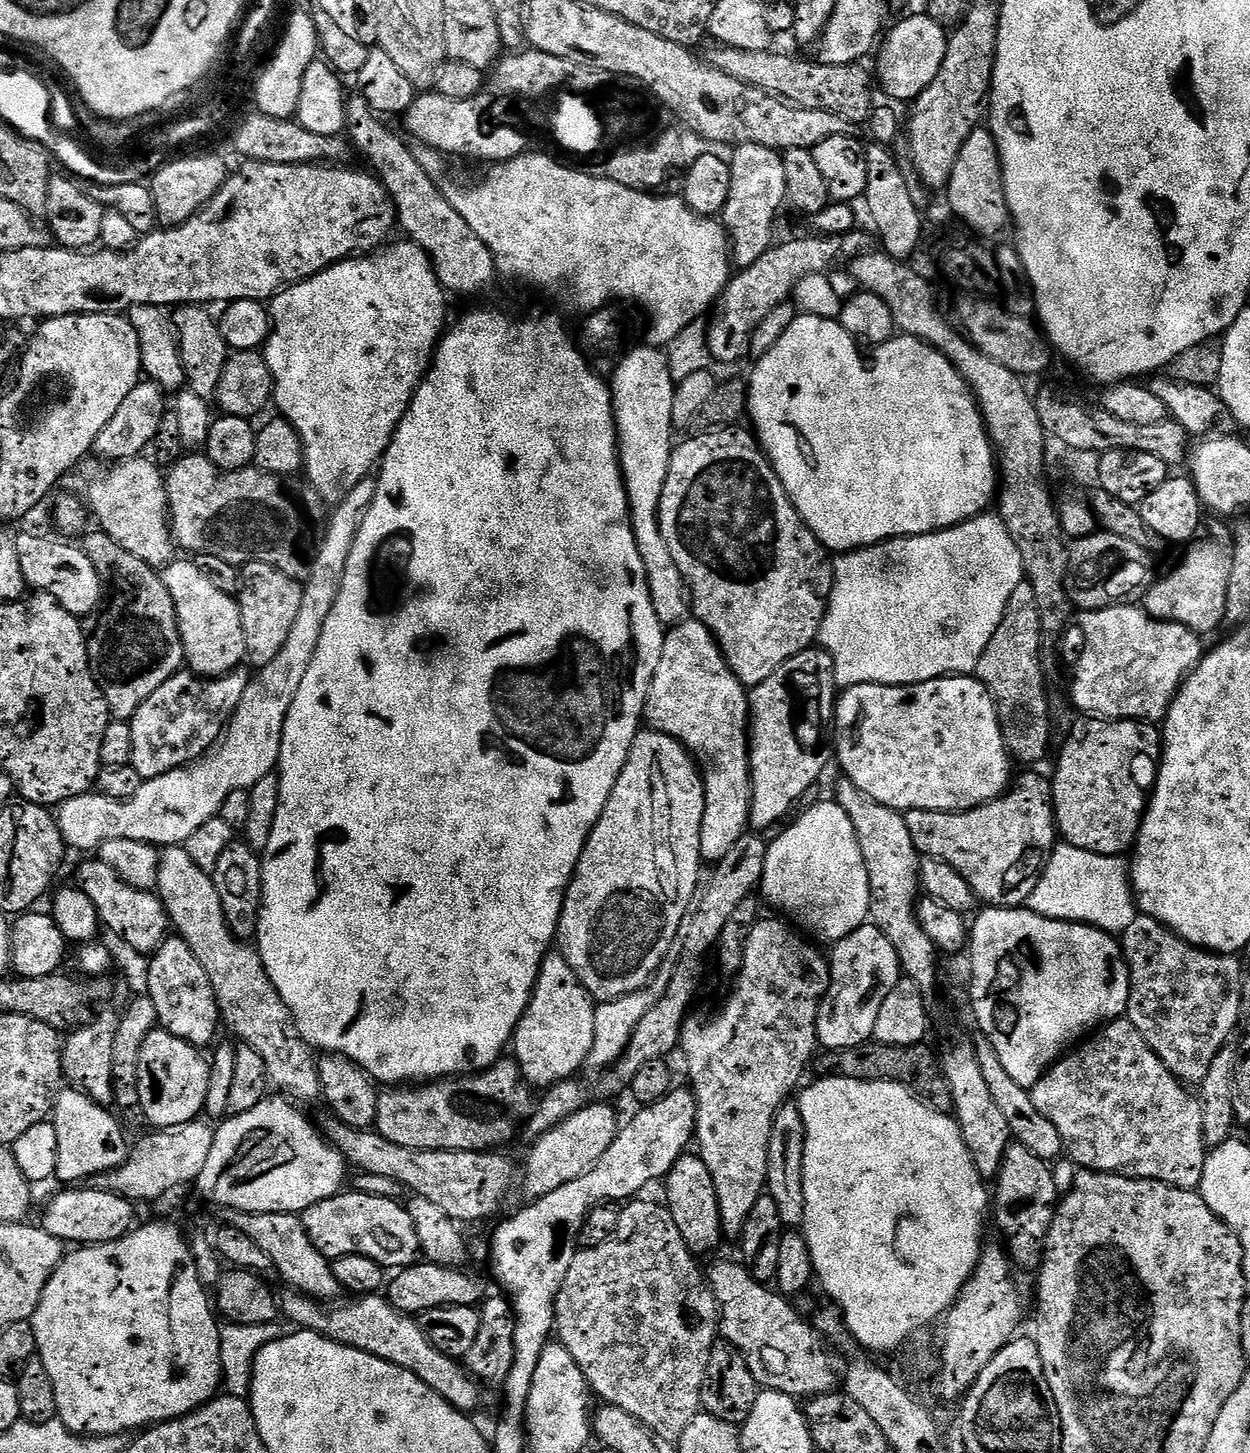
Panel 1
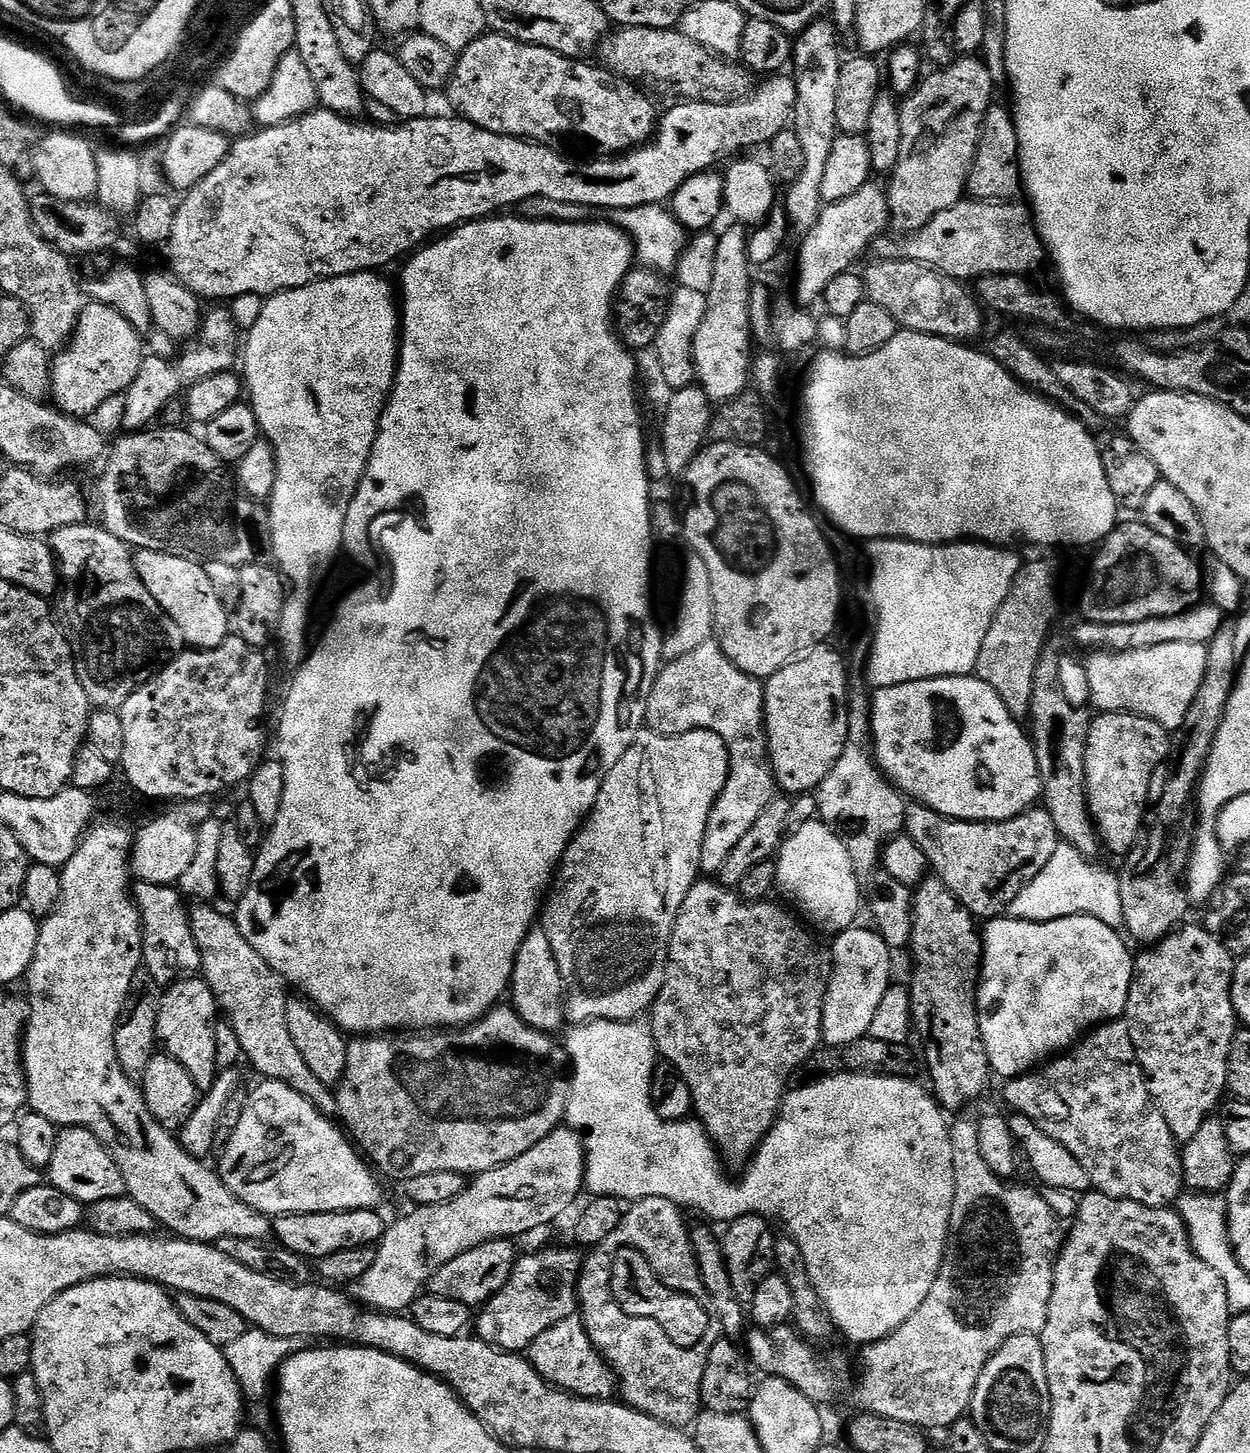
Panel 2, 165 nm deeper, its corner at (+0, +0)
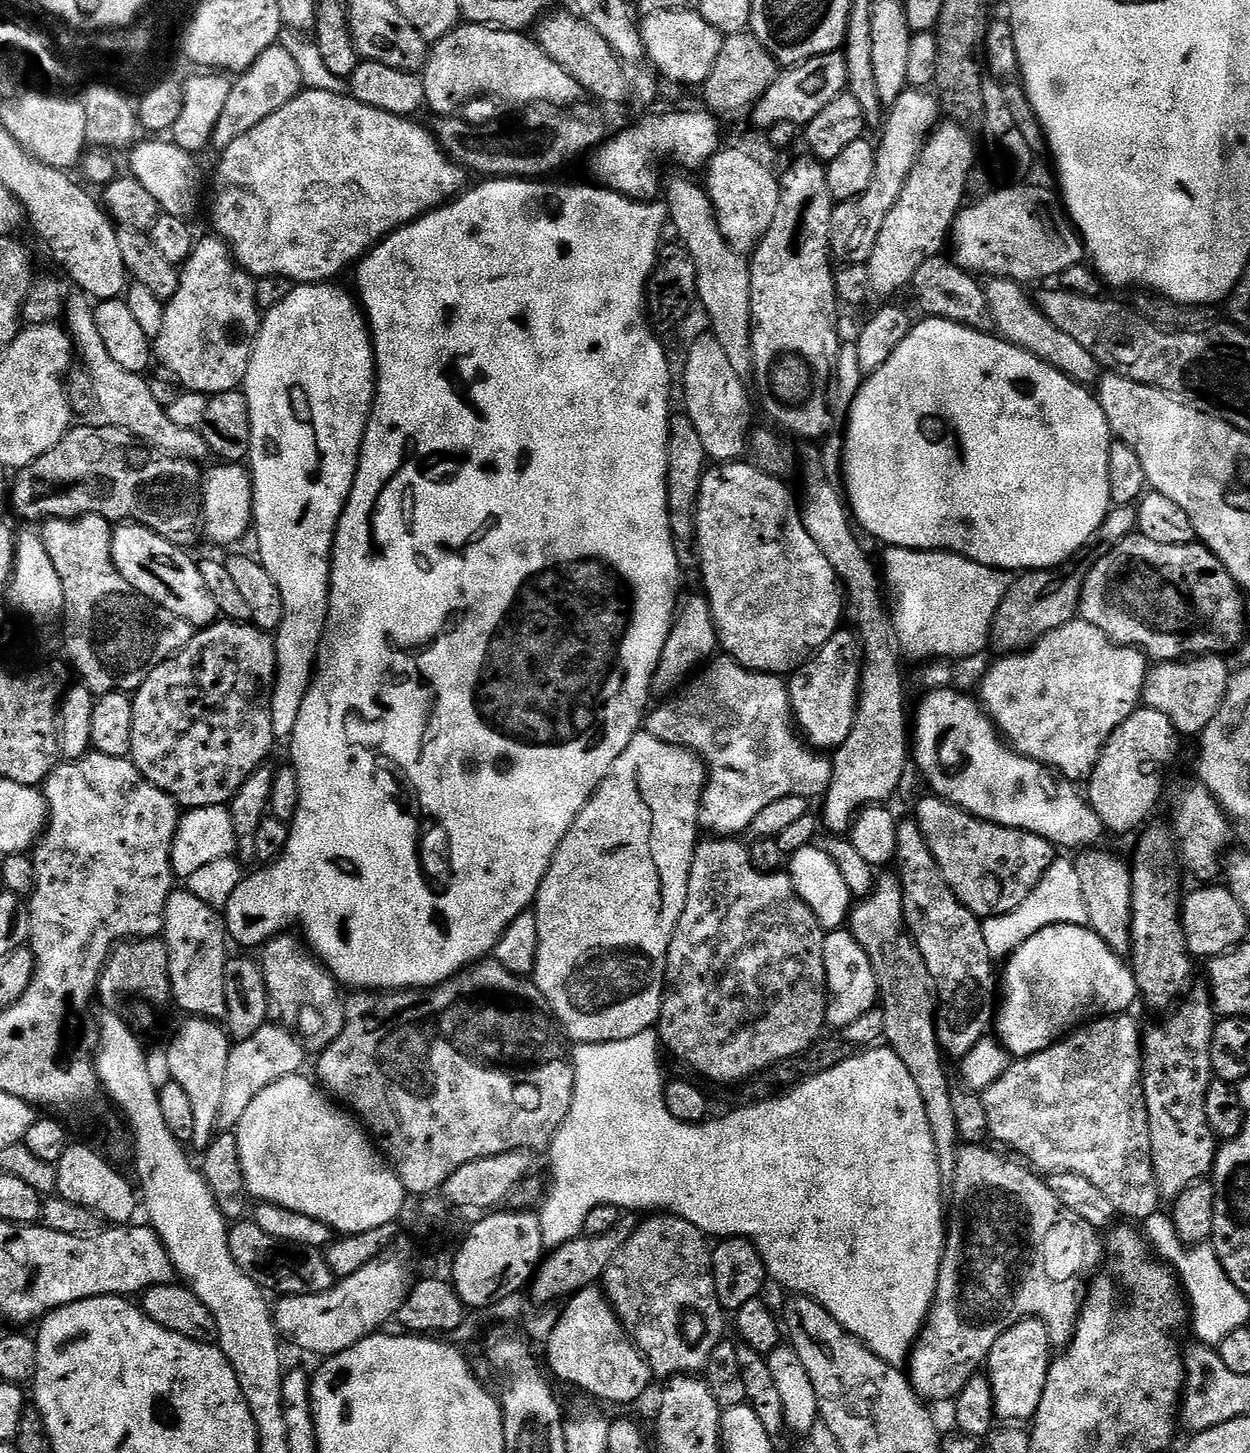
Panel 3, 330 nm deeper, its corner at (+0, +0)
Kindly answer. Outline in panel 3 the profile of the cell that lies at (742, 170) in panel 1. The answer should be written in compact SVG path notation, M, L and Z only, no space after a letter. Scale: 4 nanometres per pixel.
M705 334L689 346L688 357L684 360L683 411L690 422L694 422L694 430L698 430L698 438L702 438L702 450L706 450L709 461L736 462L749 451L749 433L754 428L754 400L748 397L744 384L747 384L745 377L734 374L734 366L730 366L715 336Z

